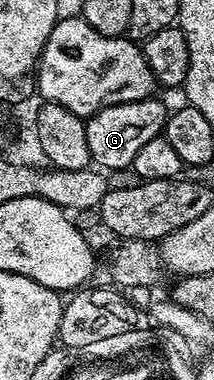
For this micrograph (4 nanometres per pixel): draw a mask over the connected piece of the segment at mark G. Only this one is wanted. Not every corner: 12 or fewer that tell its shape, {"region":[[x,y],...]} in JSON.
{"region":[[158,97],[117,103],[86,119],[91,160],[127,170],[165,132]]}

